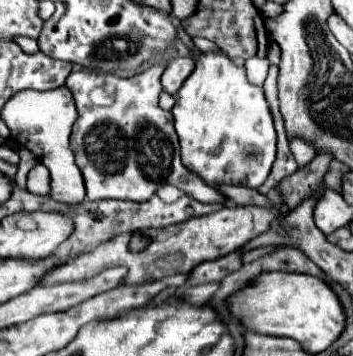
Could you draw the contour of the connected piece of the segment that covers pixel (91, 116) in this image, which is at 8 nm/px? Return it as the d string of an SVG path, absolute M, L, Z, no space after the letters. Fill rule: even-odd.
M154 64L142 74L120 78L114 74L72 72L66 86L72 90L78 120L72 126L70 148L86 182L88 200L148 200L160 186L172 184L188 196L204 202L222 200L216 188L208 186L198 174L190 172L180 160L174 116L158 106L162 92L162 64Z

